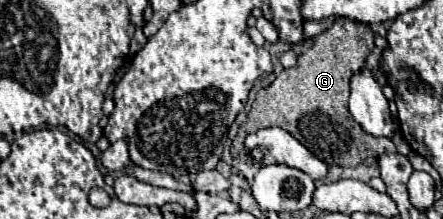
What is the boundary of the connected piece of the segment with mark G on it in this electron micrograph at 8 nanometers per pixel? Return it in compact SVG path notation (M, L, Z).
M337 18L329 30L313 38L313 46L301 54L293 68L283 70L271 86L257 92L257 98L251 104L245 124L241 124L233 146L241 148L245 136L251 132L279 126L289 130L301 144L307 144L307 148L311 148L311 152L315 152L321 160L327 160L327 164L357 166L367 156L397 152L389 138L367 136L367 132L351 120L347 108L349 78L365 66L365 60L373 48L373 30L369 24L355 24L347 18Z

